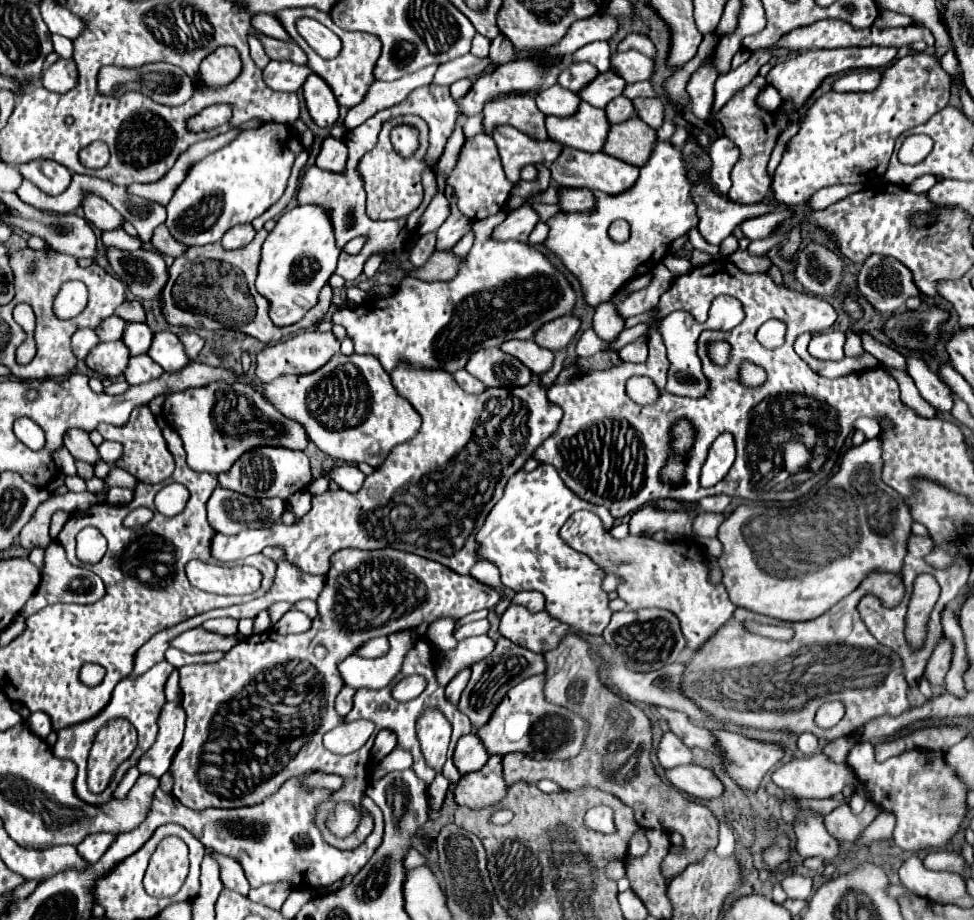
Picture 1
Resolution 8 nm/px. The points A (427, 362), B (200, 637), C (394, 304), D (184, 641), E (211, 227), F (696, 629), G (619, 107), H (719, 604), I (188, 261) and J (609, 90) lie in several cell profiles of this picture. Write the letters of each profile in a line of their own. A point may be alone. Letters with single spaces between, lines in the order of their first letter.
A C
B D
E
F H
G
I
J

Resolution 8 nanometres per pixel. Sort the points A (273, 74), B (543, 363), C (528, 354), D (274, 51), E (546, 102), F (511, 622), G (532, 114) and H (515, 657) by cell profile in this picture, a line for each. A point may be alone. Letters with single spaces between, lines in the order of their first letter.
A
B C
D
E
F
G
H

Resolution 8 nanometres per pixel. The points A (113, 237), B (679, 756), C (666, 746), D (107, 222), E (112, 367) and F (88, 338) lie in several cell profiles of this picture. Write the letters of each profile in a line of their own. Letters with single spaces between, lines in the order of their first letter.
A
B C
D
E
F

